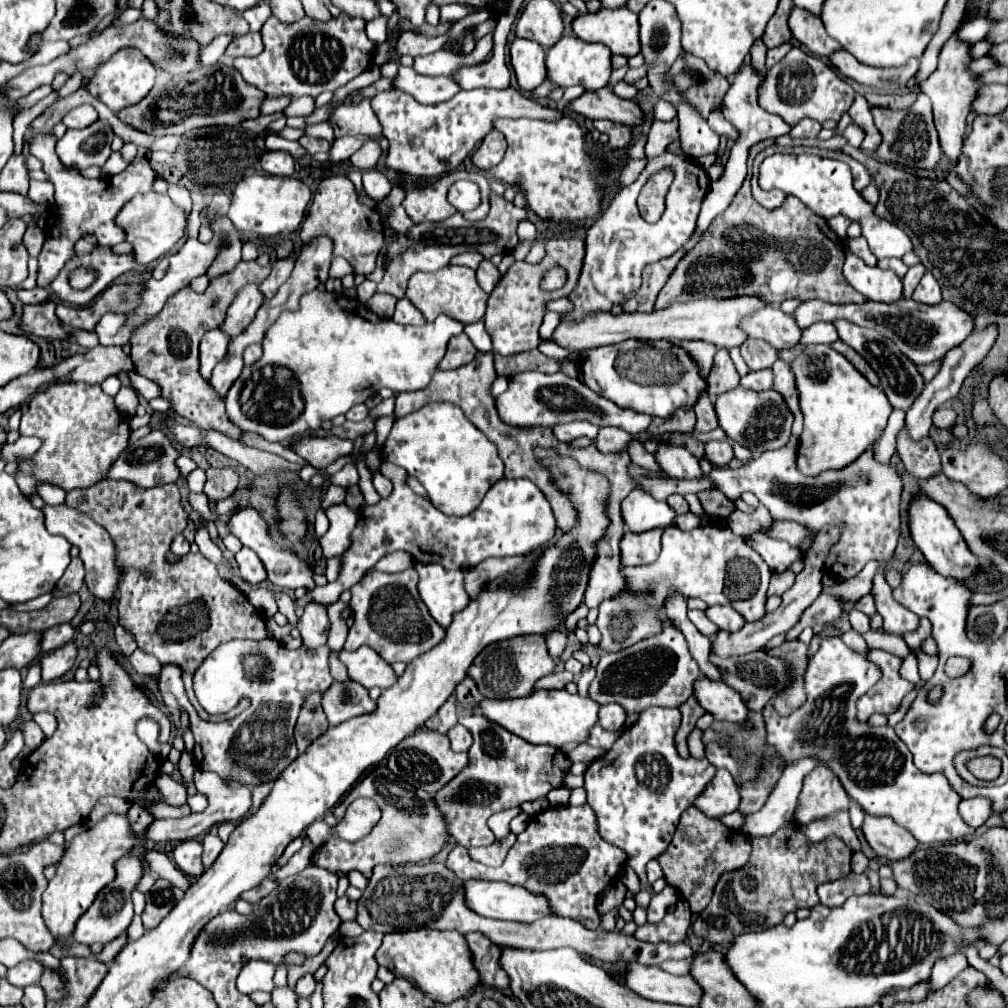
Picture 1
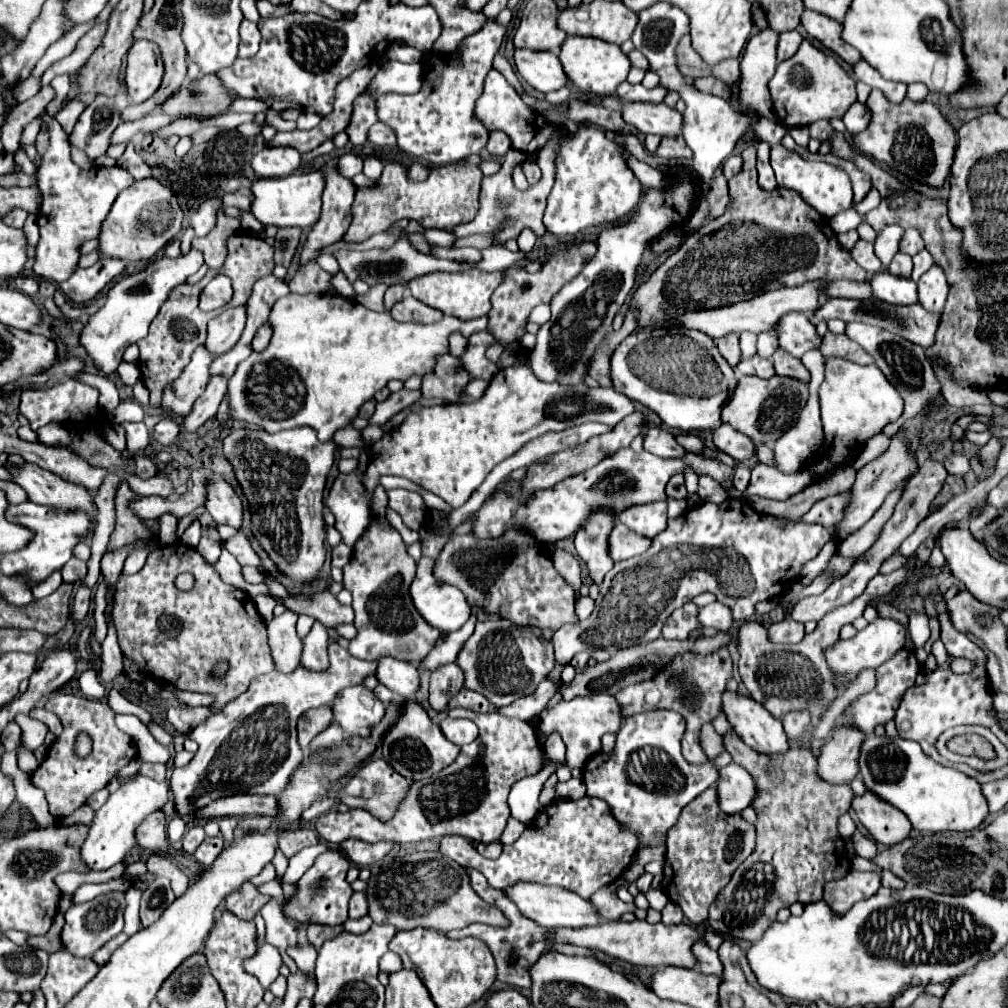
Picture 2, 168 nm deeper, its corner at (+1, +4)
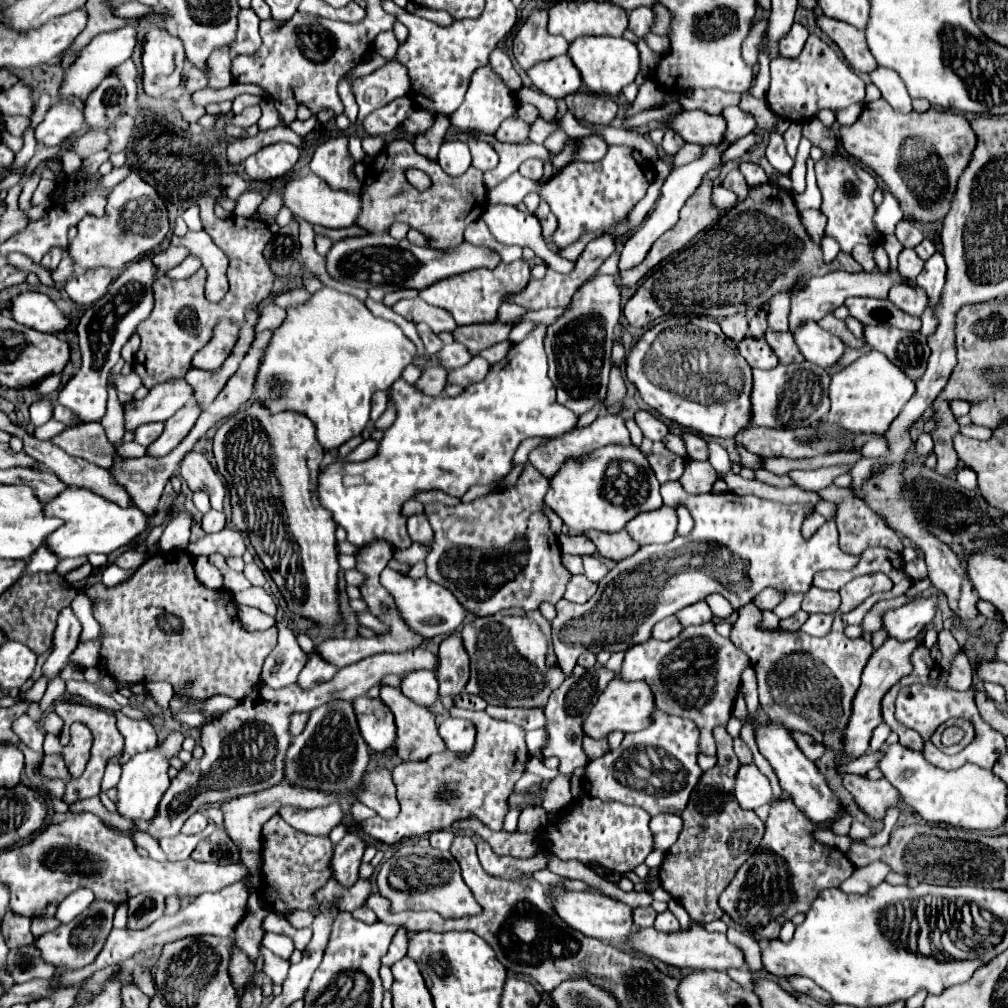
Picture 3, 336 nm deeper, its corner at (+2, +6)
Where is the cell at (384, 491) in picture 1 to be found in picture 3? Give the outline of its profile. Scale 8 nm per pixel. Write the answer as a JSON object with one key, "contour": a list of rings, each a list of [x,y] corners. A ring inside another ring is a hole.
{"contour":[[[414,514],[408,518],[408,532],[410,532],[410,538],[414,542],[420,542],[424,546],[432,544],[434,542],[434,532],[432,532],[432,526],[426,518],[426,514]]]}

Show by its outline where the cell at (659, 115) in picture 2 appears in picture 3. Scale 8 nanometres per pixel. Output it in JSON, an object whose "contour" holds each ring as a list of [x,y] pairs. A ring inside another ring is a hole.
{"contour":[[[688,110],[676,116],[670,116],[670,128],[678,132],[686,142],[700,146],[720,146],[726,134],[724,116],[712,116],[704,110]]]}

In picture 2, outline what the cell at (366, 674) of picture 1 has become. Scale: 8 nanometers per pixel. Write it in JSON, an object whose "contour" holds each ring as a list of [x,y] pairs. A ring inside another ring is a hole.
{"contour":[[[379,658],[375,678],[401,698],[413,698],[419,688],[417,668],[395,658]]]}

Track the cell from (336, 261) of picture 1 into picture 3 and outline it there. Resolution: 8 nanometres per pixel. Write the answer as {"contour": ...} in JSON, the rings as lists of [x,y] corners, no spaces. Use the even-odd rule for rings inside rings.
{"contour":[[[388,232],[350,236],[350,238],[338,240],[334,242],[334,246],[330,248],[324,260],[326,260],[326,270],[334,280],[362,290],[382,288],[384,292],[394,292],[402,288],[422,290],[428,286],[420,286],[420,284],[434,284],[436,280],[444,280],[448,276],[476,270],[480,266],[496,268],[500,264],[500,256],[494,250],[488,250],[482,246],[464,242],[458,248],[432,250],[432,248],[414,246],[408,240],[396,240]]]}

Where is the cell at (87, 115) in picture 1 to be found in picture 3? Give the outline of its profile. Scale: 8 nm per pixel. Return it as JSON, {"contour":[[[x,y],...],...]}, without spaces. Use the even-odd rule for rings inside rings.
{"contour":[[[56,104],[48,110],[44,122],[36,126],[34,136],[38,144],[46,148],[54,148],[60,146],[62,140],[66,140],[70,134],[80,130],[82,124],[84,124],[84,116],[80,108],[68,108],[68,106],[64,108],[64,104]]]}

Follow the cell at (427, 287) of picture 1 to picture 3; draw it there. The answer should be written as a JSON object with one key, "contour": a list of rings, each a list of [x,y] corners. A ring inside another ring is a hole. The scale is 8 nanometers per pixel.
{"contour":[[[516,260],[512,264],[498,264],[494,270],[490,268],[476,268],[458,276],[450,276],[440,280],[424,290],[420,290],[420,298],[432,306],[440,306],[448,310],[458,326],[466,324],[482,324],[482,322],[496,322],[500,304],[516,292],[524,290],[524,284],[530,280],[530,266],[526,260]]]}

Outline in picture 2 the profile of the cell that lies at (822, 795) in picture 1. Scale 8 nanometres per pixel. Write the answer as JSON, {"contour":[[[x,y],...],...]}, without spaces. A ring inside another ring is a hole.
{"contour":[[[835,726],[817,760],[817,774],[829,784],[851,784],[857,776],[857,756],[865,734],[861,730]]]}

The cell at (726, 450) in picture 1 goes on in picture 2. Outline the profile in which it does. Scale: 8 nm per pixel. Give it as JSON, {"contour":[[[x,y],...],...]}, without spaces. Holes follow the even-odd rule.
{"contour":[[[721,424],[715,432],[713,432],[713,444],[717,450],[729,454],[735,460],[745,460],[753,454],[753,442],[749,438],[745,438],[745,434],[733,430],[729,424]]]}

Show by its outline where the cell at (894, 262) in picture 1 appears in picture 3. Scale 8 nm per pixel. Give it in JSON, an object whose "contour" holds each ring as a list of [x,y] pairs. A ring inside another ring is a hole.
{"contour":[[[904,248],[898,256],[898,272],[904,280],[908,282],[914,282],[916,276],[922,272],[922,266],[924,266],[924,260],[912,250],[912,248]]]}

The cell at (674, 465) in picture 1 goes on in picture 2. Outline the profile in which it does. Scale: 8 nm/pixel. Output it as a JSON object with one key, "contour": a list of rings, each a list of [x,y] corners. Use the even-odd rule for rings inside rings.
{"contour":[[[659,428],[647,430],[643,448],[655,456],[661,456],[661,458],[683,458],[687,454],[685,448],[677,444],[677,440],[673,438],[671,432],[659,430]]]}

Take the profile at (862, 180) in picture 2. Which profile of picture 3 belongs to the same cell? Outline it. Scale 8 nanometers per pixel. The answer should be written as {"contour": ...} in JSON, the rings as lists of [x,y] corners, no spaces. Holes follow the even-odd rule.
{"contour":[[[822,158],[816,162],[816,178],[818,178],[818,188],[822,192],[822,212],[828,216],[828,226],[826,226],[826,236],[834,238],[840,244],[840,252],[850,254],[856,244],[866,244],[866,246],[876,246],[878,240],[882,238],[882,232],[874,224],[874,212],[876,206],[872,202],[872,194],[878,188],[876,178],[852,164],[846,158],[832,158],[826,162]]]}

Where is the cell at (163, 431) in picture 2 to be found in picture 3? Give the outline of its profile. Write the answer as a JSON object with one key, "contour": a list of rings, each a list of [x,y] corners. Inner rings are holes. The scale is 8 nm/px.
{"contour":[[[162,422],[142,424],[142,426],[136,428],[136,432],[134,432],[134,442],[142,444],[142,446],[148,446],[148,444],[152,444],[152,442],[162,434],[162,428],[164,428]]]}

